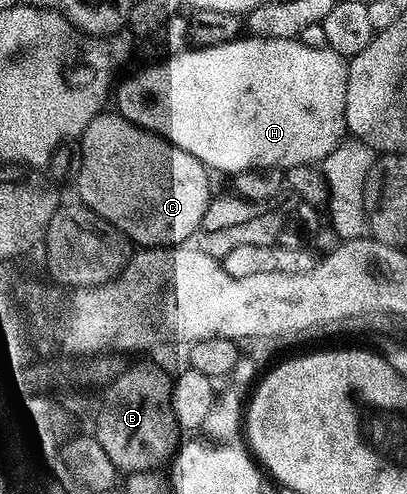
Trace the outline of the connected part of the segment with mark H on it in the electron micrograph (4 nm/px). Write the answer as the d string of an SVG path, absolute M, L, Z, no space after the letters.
M240 35L235 41L218 43L214 47L187 47L179 53L165 56L161 65L152 65L149 69L140 69L132 73L124 82L121 80L114 89L114 101L116 97L115 112L121 113L127 121L140 125L150 133L159 133L167 139L171 145L182 147L190 155L194 155L209 170L235 175L244 173L247 169L278 169L286 171L290 167L299 165L316 165L323 162L334 147L346 137L346 79L348 78L348 61L342 55L338 55L333 49L319 49L318 47L306 47L306 43L300 40L270 39L269 37L253 37Z

